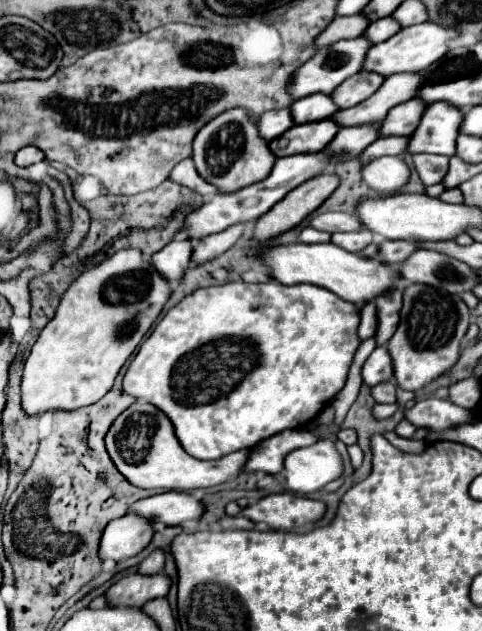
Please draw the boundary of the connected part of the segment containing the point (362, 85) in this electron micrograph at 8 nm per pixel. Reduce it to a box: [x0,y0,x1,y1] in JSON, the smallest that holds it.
[331,70,385,108]

